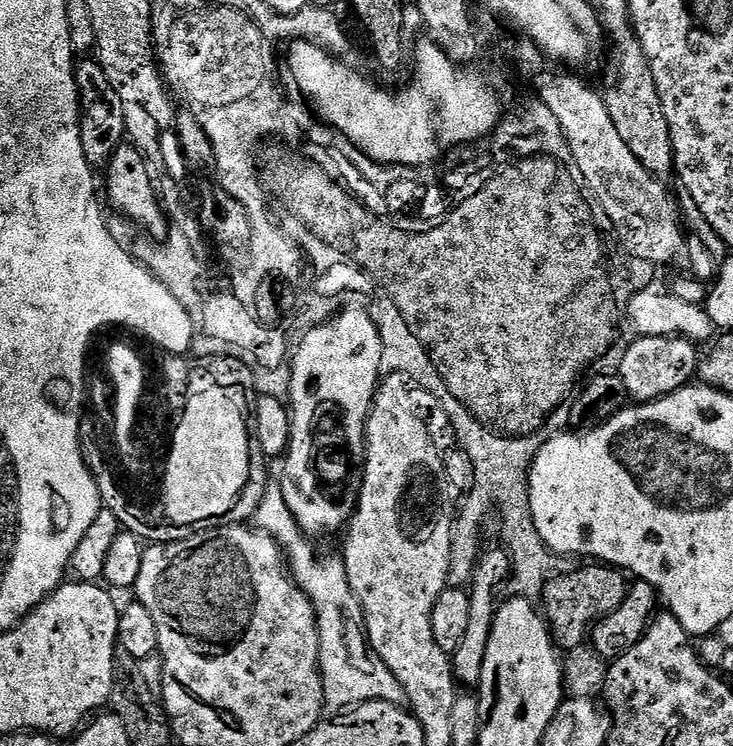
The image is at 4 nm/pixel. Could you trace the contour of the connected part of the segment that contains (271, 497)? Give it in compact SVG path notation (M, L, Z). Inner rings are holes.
M269 483L266 494L254 517L254 524L259 531L264 532L270 538L274 538L276 545L286 557L286 571L292 581L299 586L310 598L310 602L316 611L316 629L318 630L318 658L320 659L320 677L325 695L342 694L348 696L349 705L359 706L366 702L390 702L391 704L407 705L406 690L402 690L402 682L390 674L386 662L378 658L378 654L368 645L368 633L364 631L364 611L354 594L350 590L350 584L346 578L343 559L332 556L319 556L316 553L313 537L298 526L294 514L290 514L290 506L286 506L286 498L282 498L282 490L279 483Z

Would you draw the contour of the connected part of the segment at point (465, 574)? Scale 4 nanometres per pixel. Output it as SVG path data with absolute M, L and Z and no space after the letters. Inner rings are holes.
M440 376L433 377L433 385L430 390L435 397L440 399L442 410L446 410L448 421L452 424L454 440L464 447L464 452L476 465L472 472L476 475L476 496L468 501L463 501L458 515L454 521L452 530L452 553L450 554L450 570L448 571L448 582L453 588L464 588L471 585L472 571L476 565L476 558L482 551L480 544L480 523L484 516L496 508L496 516L500 519L500 532L504 535L503 547L508 550L508 557L514 561L514 568L519 572L536 572L540 582L547 582L557 575L558 557L542 542L538 530L532 521L532 512L528 508L528 492L514 492L510 474L522 472L524 466L532 466L537 452L543 446L545 440L534 438L533 440L496 440L496 436L488 436L480 424L472 424L468 420L468 412L464 412L464 406L458 403L450 394L450 390Z

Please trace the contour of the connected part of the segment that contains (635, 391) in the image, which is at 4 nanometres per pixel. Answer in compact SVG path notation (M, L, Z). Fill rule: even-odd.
M640 336L629 343L618 360L618 375L633 401L661 400L666 394L693 383L698 372L697 345L682 336Z

